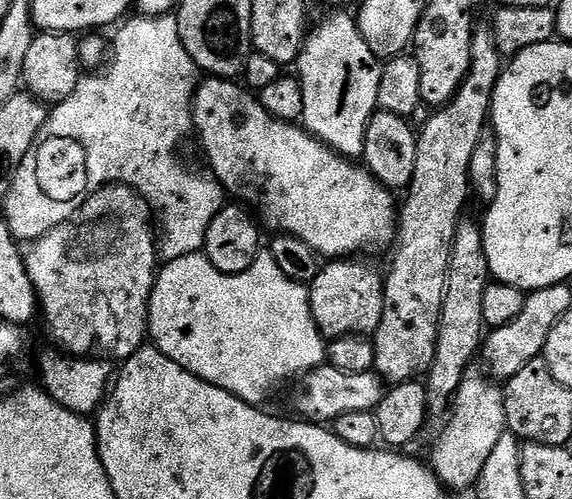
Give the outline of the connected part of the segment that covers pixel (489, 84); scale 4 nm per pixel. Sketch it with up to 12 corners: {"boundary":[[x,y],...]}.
{"boundary":[[504,57],[470,69],[418,132],[372,368],[429,372],[472,150]]}

